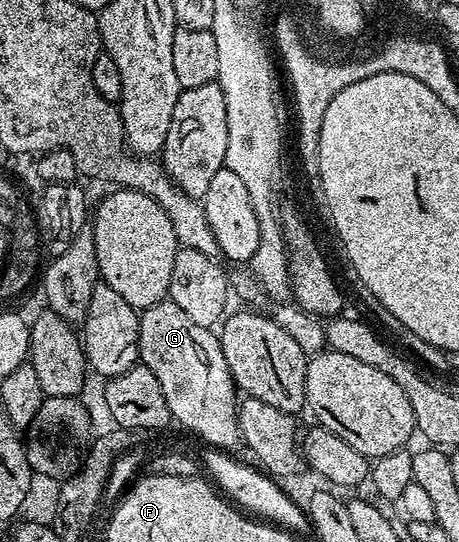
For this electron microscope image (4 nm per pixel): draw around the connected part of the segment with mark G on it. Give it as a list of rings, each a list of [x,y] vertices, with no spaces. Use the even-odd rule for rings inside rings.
[[[168,297],[144,308],[140,316],[139,363],[155,373],[172,422],[198,435],[210,448],[228,452],[237,449],[233,447],[240,448],[239,392],[231,377],[231,369],[227,369],[220,338],[210,328],[195,325],[195,321],[191,321],[191,317]]]

